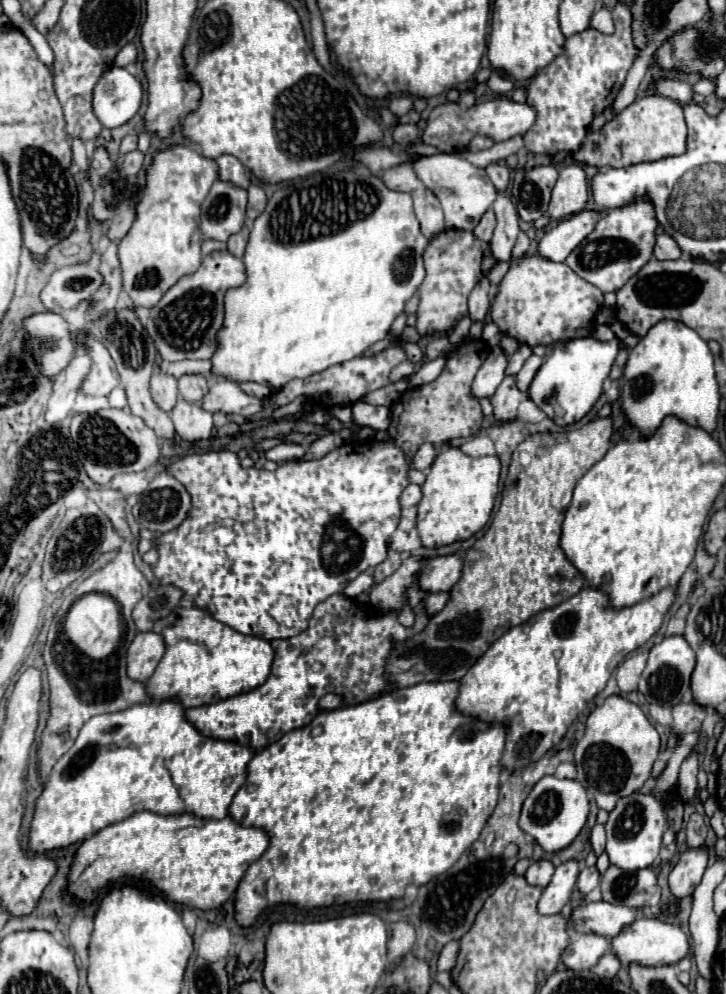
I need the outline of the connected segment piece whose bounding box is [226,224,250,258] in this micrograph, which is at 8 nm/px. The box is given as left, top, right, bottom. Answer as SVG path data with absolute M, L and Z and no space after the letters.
M244 224L242 226L242 230L240 232L236 232L236 234L232 234L230 238L228 238L228 250L234 254L234 256L244 256L244 248L246 248L246 242L248 242L248 232L250 232L250 228Z

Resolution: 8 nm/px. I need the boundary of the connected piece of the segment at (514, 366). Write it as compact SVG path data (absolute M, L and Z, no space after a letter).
M522 344L510 358L508 358L508 368L506 368L506 374L508 376L516 376L518 370L522 368L522 364L526 362L526 358L532 354L532 348L528 348L526 344Z

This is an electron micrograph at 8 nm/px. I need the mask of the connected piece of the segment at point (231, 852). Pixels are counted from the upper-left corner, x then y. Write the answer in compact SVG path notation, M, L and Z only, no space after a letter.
M144 810L102 828L82 842L70 864L66 892L86 906L96 900L108 884L122 878L136 878L148 880L176 904L212 910L234 896L244 872L266 848L268 834L264 830L244 828L230 816L222 820L202 820L190 814L162 816Z

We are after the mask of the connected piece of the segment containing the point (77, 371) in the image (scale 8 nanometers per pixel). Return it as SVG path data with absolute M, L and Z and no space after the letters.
M78 348L76 360L72 360L72 364L64 370L64 374L54 384L54 392L50 396L48 410L46 410L46 414L50 416L46 420L50 424L54 424L70 414L70 410L74 406L74 398L78 396L78 388L80 388L84 376L88 374L88 368L90 368L90 356L88 356L88 352L84 352L84 348Z

